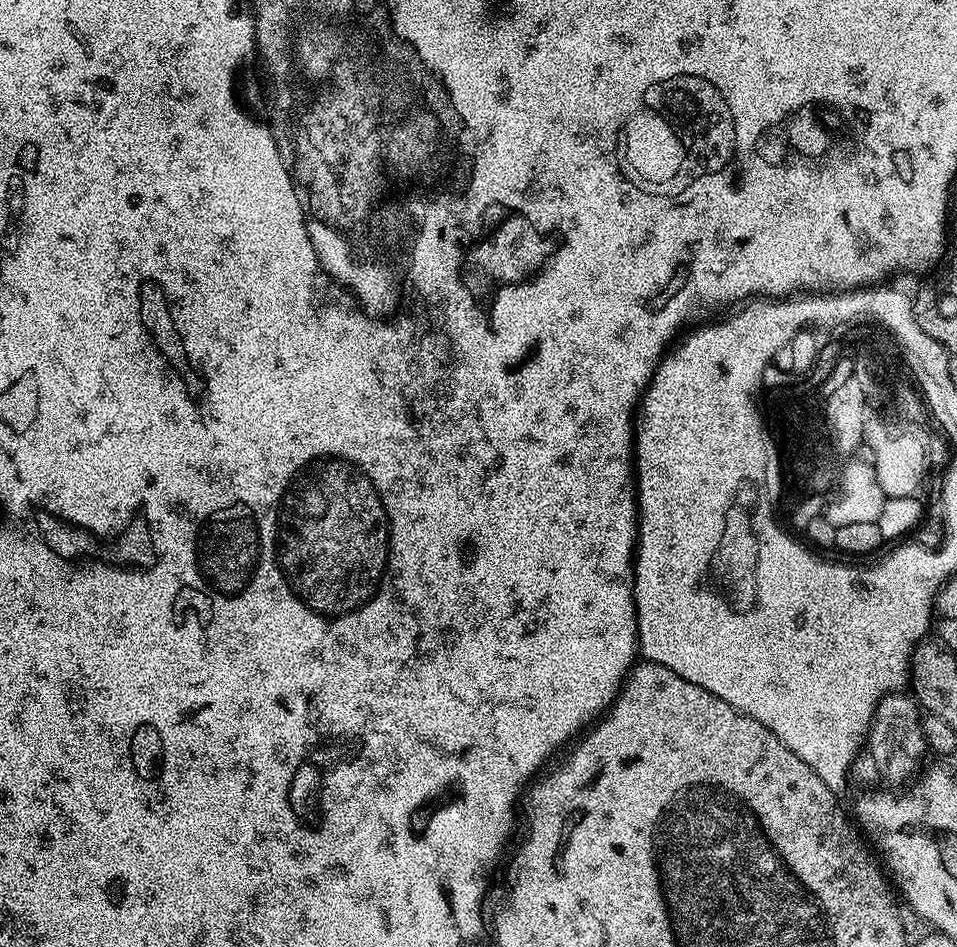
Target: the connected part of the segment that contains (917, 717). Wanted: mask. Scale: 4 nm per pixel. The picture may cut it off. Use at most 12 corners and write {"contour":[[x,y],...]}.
{"contour":[[881,696],[866,737],[884,780],[911,781],[930,752],[922,709]]}

